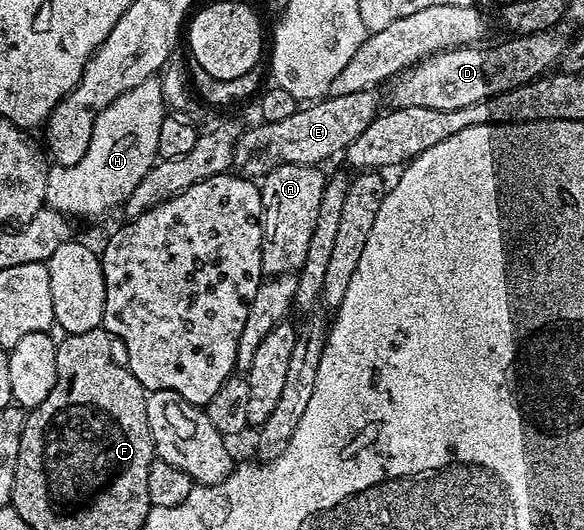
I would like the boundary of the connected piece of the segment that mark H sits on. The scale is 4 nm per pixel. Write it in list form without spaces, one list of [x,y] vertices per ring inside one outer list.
[[[156,79],[138,83],[133,89],[120,93],[113,101],[109,101],[92,118],[92,134],[82,159],[78,159],[76,165],[66,165],[49,172],[48,186],[44,196],[47,208],[56,209],[59,213],[74,219],[76,215],[88,215],[90,217],[100,215],[114,205],[119,206],[158,161],[156,156],[158,131],[162,127],[165,112],[166,104],[160,90],[159,80]]]

